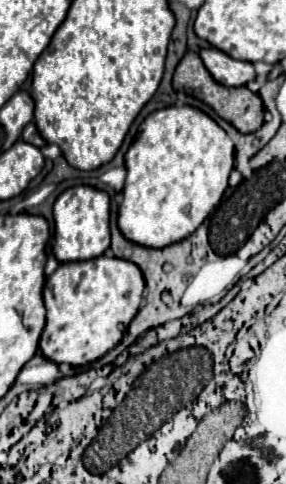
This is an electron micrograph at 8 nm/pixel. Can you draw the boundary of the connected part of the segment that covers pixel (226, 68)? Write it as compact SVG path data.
M215 47L203 49L199 55L207 71L213 75L213 79L225 87L241 87L255 79L255 69L253 69L253 63L249 61L233 59Z

